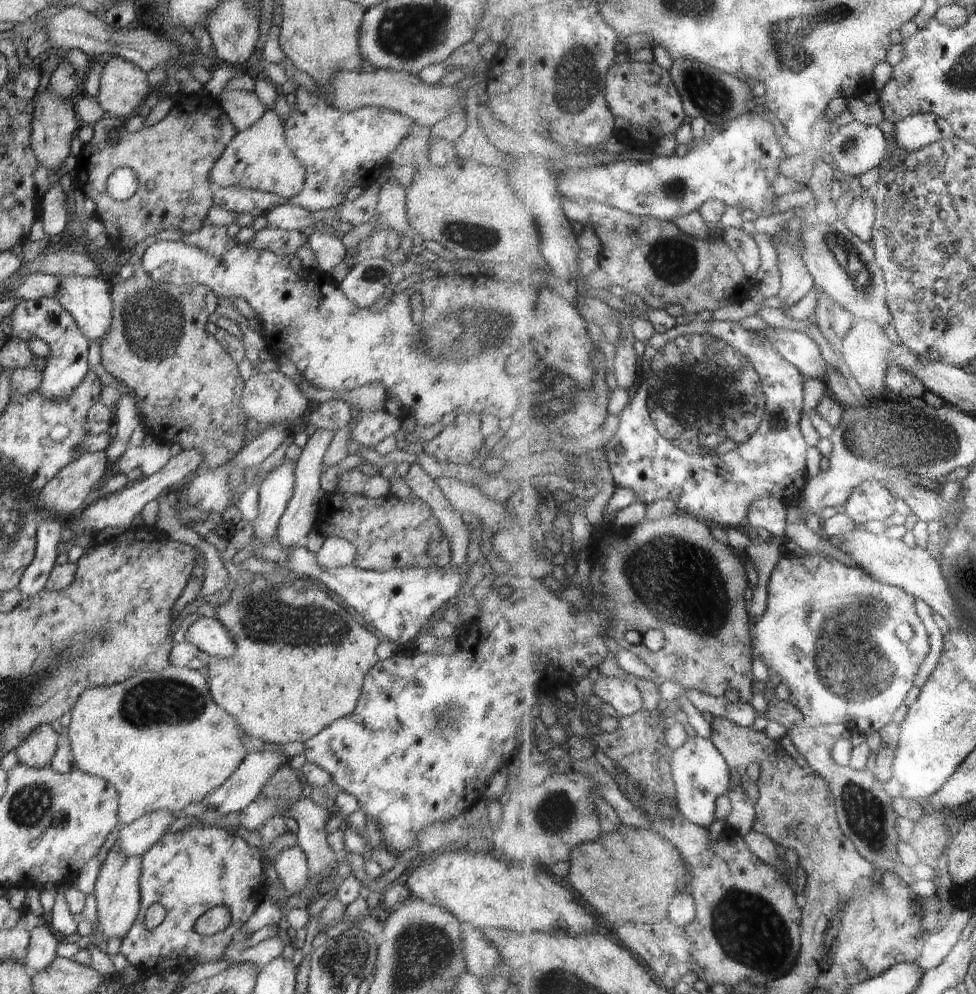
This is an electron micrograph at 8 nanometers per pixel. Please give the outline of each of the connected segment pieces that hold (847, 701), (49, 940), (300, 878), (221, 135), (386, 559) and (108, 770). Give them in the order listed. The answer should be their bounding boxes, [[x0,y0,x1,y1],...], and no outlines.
[[754,553,931,734],[22,920,59,974],[274,846,310,896],[75,94,237,252],[318,494,451,572],[66,665,247,825]]

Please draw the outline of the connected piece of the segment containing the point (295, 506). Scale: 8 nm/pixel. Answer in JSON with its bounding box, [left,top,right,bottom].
[277,429,333,548]

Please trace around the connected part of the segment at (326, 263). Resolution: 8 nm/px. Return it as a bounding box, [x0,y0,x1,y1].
[307,231,349,272]

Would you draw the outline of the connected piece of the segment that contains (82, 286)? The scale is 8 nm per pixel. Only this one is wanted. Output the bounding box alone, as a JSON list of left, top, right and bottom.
[55,276,114,344]

